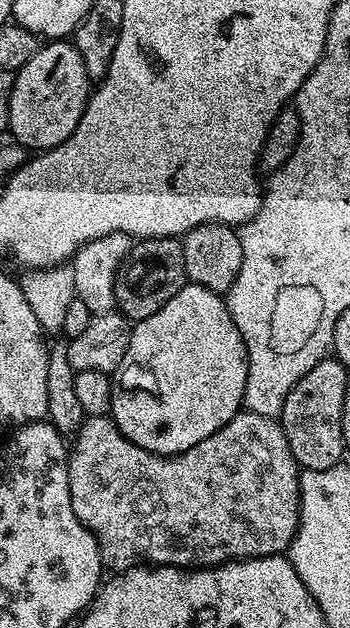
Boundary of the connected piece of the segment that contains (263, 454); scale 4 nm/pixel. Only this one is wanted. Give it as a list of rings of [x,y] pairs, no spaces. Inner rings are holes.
[[[244,409],[237,412],[223,429],[211,433],[211,437],[203,437],[199,445],[187,449],[178,455],[156,455],[139,445],[135,445],[118,429],[109,415],[90,415],[81,424],[77,434],[72,436],[71,446],[67,451],[69,460],[69,492],[71,493],[71,509],[75,509],[75,517],[97,539],[97,548],[101,554],[102,564],[110,567],[110,572],[129,571],[132,567],[156,565],[159,567],[180,567],[182,569],[212,569],[223,563],[238,559],[258,559],[268,555],[285,555],[297,532],[301,516],[301,471],[295,457],[287,445],[287,437],[283,433],[280,422],[276,418],[260,415]]]

